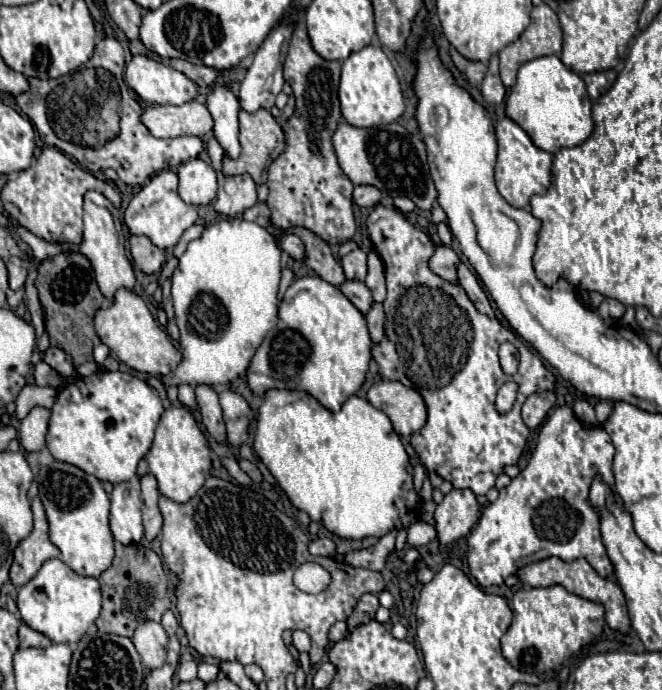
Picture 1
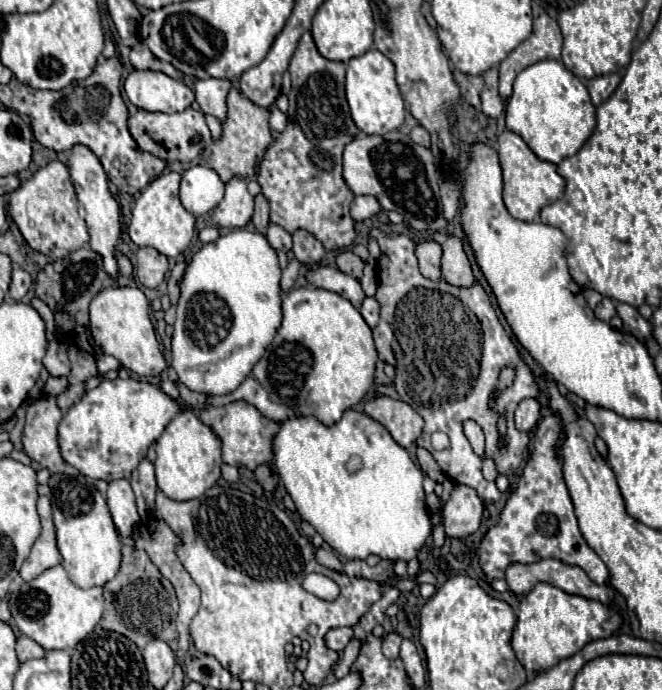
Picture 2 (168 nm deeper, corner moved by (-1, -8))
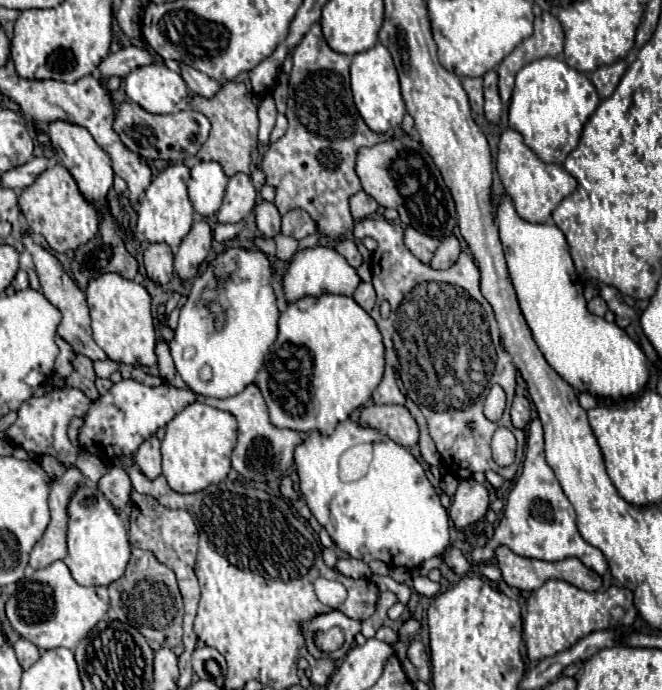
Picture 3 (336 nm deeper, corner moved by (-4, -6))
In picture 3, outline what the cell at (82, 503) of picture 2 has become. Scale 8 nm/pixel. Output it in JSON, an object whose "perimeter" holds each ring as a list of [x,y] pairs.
{"perimeter":[[[94,484],[78,486],[68,502],[68,556],[64,558],[72,578],[80,586],[108,586],[124,574],[128,558],[128,530],[112,504]]]}

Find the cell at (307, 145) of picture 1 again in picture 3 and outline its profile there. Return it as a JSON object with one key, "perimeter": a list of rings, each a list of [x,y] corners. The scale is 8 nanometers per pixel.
{"perimeter":[[[318,22],[300,40],[292,58],[294,68],[290,74],[286,110],[288,130],[282,138],[268,144],[262,170],[266,184],[276,190],[274,206],[280,214],[296,208],[306,210],[328,240],[340,240],[354,228],[348,200],[362,190],[354,172],[356,150],[374,146],[388,136],[372,132],[360,118],[350,92],[348,66],[352,58],[330,50]]]}

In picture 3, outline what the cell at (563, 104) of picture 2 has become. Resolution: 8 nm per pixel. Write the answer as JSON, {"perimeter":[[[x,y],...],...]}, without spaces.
{"perimeter":[[[540,58],[526,64],[516,74],[516,86],[510,104],[510,128],[520,132],[524,142],[542,162],[564,164],[566,156],[576,150],[588,118],[600,104],[598,92],[586,74],[570,68],[558,58]]]}

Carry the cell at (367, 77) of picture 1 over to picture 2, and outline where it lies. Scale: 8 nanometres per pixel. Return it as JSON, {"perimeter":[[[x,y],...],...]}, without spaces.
{"perimeter":[[[371,48],[363,56],[351,58],[347,64],[347,102],[357,128],[365,134],[385,134],[397,130],[405,120],[405,106],[395,82],[395,66],[377,48]]]}

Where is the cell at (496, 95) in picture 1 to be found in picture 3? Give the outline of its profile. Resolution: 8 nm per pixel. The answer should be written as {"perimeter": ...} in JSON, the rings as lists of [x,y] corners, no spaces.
{"perimeter":[[[490,70],[484,74],[484,112],[486,118],[490,122],[498,122],[500,120],[500,112],[502,112],[502,100],[498,94],[498,74],[496,70]]]}

